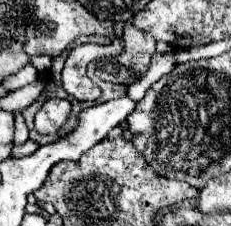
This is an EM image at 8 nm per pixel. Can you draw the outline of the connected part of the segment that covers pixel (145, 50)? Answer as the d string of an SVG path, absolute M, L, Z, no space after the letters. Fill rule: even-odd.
M127 25L123 29L123 43L125 43L125 49L115 58L115 62L131 69L131 77L133 81L137 81L149 69L149 63L155 53L155 39L149 33L133 25Z

